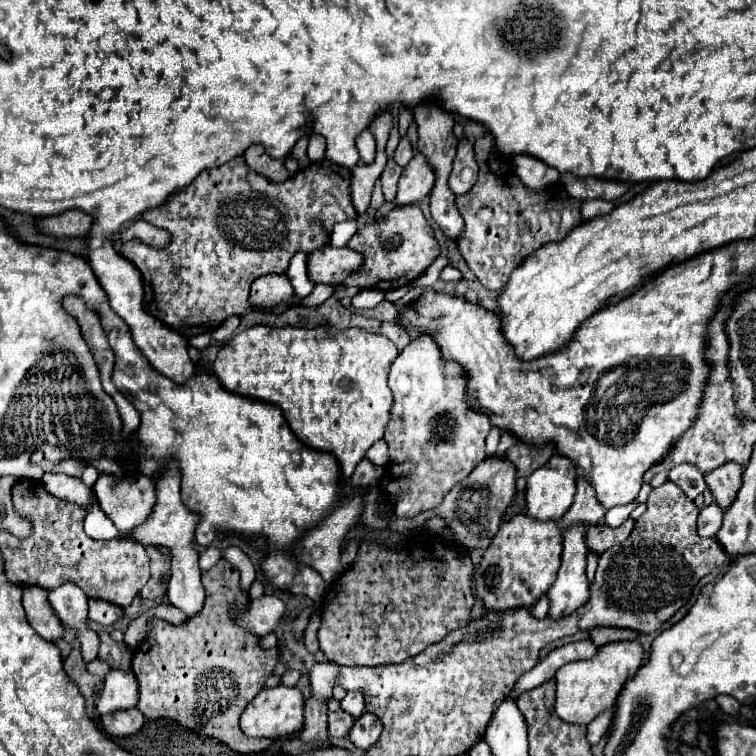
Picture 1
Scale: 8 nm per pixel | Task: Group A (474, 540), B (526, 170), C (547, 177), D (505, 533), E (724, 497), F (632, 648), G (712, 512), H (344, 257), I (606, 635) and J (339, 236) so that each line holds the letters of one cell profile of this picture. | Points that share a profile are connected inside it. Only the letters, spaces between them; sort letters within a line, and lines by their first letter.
A
B C
D
E
F
G
H
I
J

